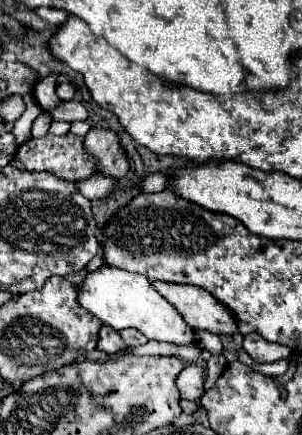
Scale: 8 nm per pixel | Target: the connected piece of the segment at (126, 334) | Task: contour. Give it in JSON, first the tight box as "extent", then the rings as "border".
{"extent":[119,328,147,346],"border":[[[135,328],[121,330],[119,334],[121,334],[121,338],[123,338],[123,342],[125,342],[127,346],[139,346],[139,344],[145,344],[145,342],[147,342],[147,338],[145,338],[139,330],[135,330]]]}

